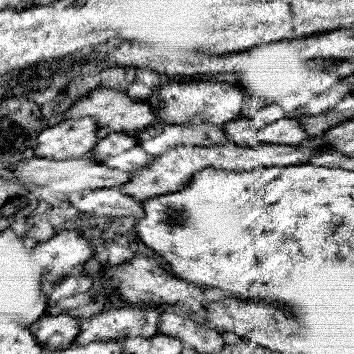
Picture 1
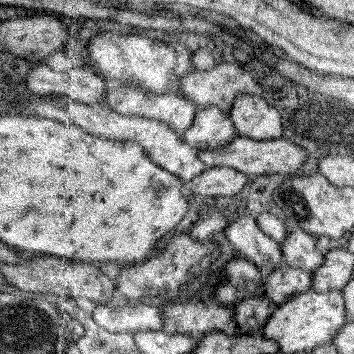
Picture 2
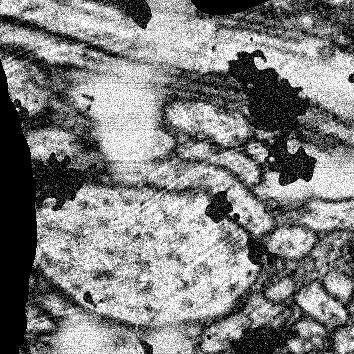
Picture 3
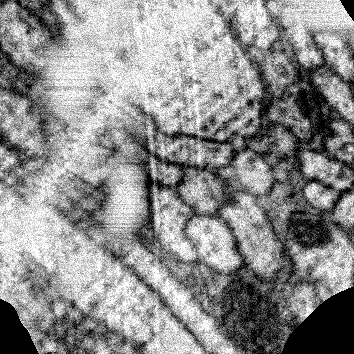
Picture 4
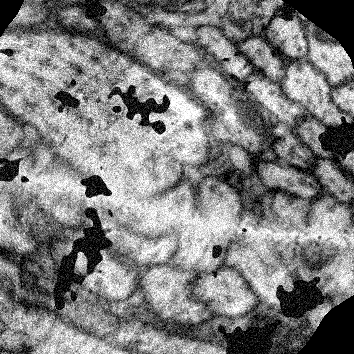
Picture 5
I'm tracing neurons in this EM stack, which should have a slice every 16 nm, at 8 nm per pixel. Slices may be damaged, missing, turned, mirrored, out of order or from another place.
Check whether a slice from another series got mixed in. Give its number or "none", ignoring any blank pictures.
none

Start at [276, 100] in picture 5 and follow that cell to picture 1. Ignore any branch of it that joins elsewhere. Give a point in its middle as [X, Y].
[122, 325]

